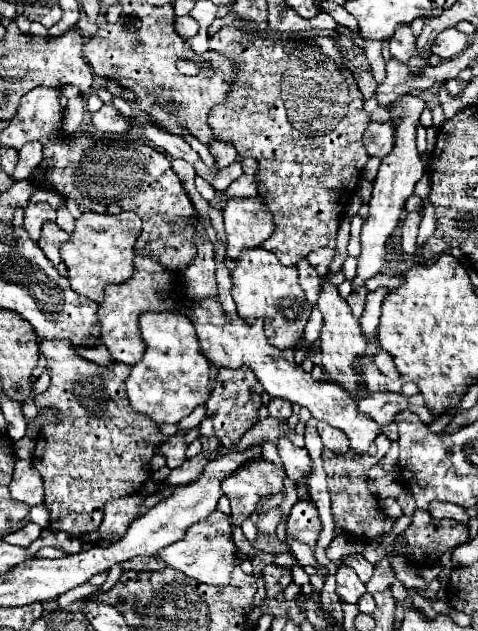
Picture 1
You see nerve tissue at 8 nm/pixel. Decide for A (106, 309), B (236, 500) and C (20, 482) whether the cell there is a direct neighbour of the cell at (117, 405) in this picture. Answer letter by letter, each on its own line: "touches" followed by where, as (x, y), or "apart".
A: touches (123, 362)
B: apart
C: touches (41, 479)

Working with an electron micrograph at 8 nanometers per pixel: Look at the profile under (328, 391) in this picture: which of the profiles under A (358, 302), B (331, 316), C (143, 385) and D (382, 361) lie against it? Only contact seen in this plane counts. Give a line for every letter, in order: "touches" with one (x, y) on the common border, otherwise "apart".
A: apart
B: touches (344, 388)
C: touches (198, 341)
D: apart

